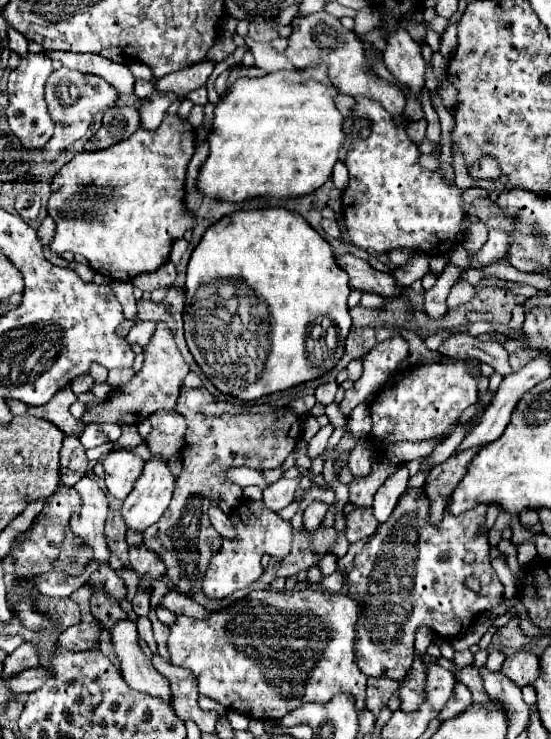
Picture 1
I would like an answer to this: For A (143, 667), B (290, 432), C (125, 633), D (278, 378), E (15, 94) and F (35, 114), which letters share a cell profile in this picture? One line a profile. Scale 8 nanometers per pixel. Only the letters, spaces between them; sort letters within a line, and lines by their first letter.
A C
B
D
E F

